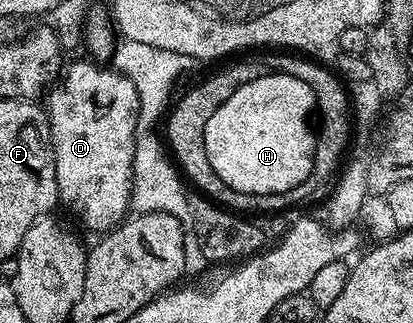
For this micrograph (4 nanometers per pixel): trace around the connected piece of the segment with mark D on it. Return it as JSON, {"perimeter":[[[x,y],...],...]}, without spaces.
{"perimeter":[[[94,61],[74,63],[61,72],[60,78],[49,88],[50,100],[44,110],[50,120],[50,144],[54,150],[56,185],[61,206],[67,207],[90,231],[105,233],[114,230],[127,218],[130,190],[134,180],[134,134],[138,116],[136,85],[116,70]]]}

